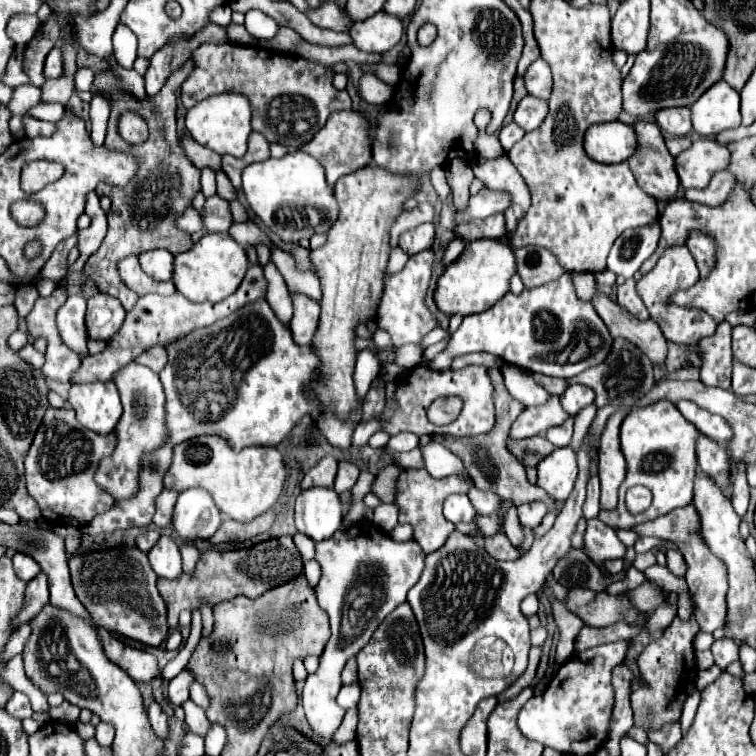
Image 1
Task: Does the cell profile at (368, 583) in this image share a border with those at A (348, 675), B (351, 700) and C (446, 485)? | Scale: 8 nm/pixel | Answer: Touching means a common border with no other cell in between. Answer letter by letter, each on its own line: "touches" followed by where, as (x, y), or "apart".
A: touches (343, 669)
B: touches (337, 701)
C: touches (419, 546)

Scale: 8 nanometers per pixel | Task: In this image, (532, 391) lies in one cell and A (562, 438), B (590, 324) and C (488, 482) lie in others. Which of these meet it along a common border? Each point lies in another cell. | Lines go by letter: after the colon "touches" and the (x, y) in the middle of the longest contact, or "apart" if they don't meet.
A: apart
B: touches (521, 367)
C: touches (509, 391)

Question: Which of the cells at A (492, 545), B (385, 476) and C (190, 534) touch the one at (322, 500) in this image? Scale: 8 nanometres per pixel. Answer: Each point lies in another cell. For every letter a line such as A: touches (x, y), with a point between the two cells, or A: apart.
A: apart
B: apart
C: apart

